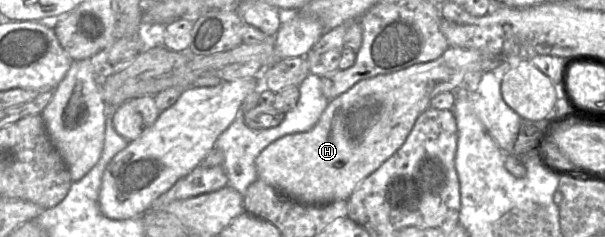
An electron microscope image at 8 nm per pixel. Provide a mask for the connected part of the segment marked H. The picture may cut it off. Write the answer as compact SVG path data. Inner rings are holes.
M449 47L433 61L359 81L348 91L329 101L312 129L285 135L269 144L255 161L258 178L284 196L301 204L325 204L348 200L356 187L402 146L417 117L430 107L431 100L440 93L452 92L460 88L468 72L480 69L480 61L483 58L501 58L502 62L506 61L503 56L484 56L474 49ZM363 108L369 110L371 120L363 130L362 137L353 139L348 128L348 117Z

